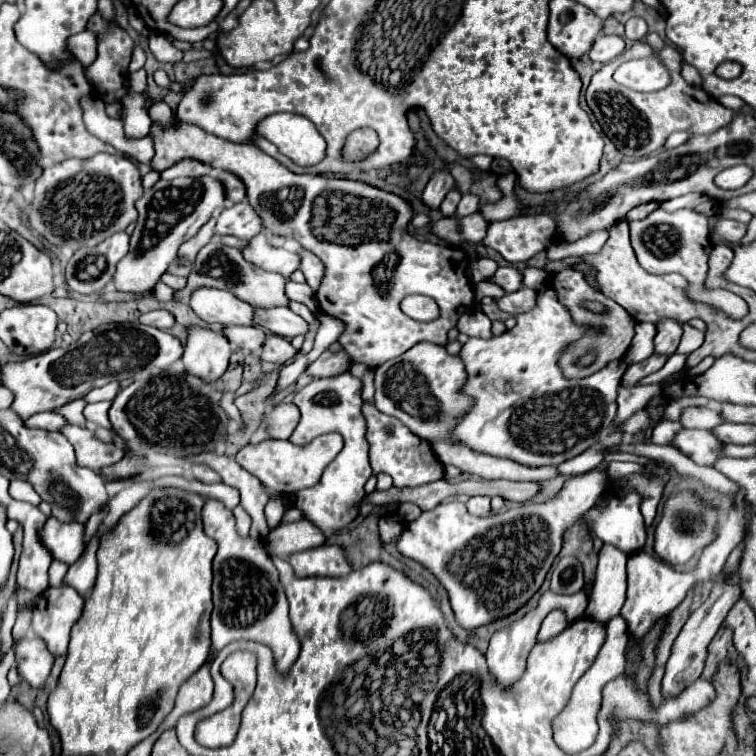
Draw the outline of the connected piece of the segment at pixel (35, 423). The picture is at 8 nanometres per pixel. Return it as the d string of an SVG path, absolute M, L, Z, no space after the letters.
M41 412L41 414L33 414L33 418L25 420L25 426L33 426L33 428L43 428L43 430L59 430L61 426L65 426L65 418L55 414L55 412Z

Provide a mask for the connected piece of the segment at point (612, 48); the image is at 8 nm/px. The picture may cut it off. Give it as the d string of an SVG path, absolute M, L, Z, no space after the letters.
M603 34L603 36L595 38L595 42L593 42L591 50L589 50L589 56L595 62L609 62L615 56L619 56L623 50L625 50L625 40L621 36Z

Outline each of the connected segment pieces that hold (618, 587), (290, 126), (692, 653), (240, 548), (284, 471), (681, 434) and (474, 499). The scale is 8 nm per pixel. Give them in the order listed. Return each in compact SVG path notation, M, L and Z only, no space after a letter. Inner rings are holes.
M609 544L601 548L599 566L595 574L595 588L591 592L593 596L589 598L585 616L605 624L619 614L625 602L625 588L627 588L625 564L627 564L625 552L615 550Z
M273 114L271 118L265 118L259 122L257 128L267 140L271 140L285 156L289 156L299 166L313 166L323 160L325 156L325 140L315 130L313 122L297 116L297 114ZM301 124L309 124L301 132Z
M729 580L717 582L713 586L713 590L711 590L711 598L707 598L707 602L703 606L699 606L689 616L689 620L685 622L685 626L679 632L677 640L673 642L671 656L669 656L667 666L665 666L665 676L663 676L663 682L661 682L663 698L675 698L675 694L685 690L691 682L695 682L701 676L703 666L705 666L705 658L707 658L707 646L709 646L711 638L715 636L715 632L719 630L719 626L725 620L731 606L739 600L739 596L741 596L741 590L739 590L739 586L735 582L729 582Z
M217 500L203 508L205 534L217 540L219 550L213 560L213 614L211 614L211 648L221 650L233 640L255 640L269 646L279 674L287 674L299 656L299 640L293 634L287 616L287 598L279 582L277 568L261 540L241 538L235 530L231 510Z
M338 433L321 435L305 446L297 446L289 440L263 440L257 446L247 444L241 448L235 460L253 476L265 480L267 488L277 490L279 494L287 494L315 486L327 464L334 460L343 445L343 438Z
M683 428L675 434L673 446L679 448L693 462L697 462L701 466L711 466L719 458L717 448L721 446L721 442L709 430L687 430L687 428Z
M471 496L467 502L467 510L473 516L483 516L483 512L489 512L489 496Z

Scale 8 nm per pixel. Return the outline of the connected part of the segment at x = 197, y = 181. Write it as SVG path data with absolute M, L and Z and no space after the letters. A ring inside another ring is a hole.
M213 176L201 178L175 178L171 182L159 180L137 200L139 220L131 234L129 254L117 264L113 284L123 292L153 290L157 280L167 272L183 242L193 238L207 220L225 206L225 186Z

